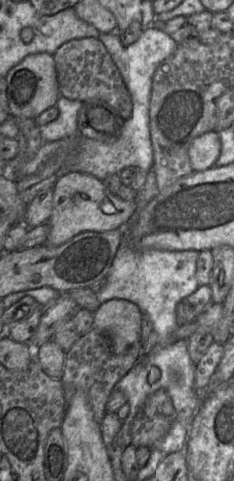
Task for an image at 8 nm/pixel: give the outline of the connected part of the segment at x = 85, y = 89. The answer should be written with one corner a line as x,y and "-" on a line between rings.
80,38
61,45
53,54
60,95
69,100
101,100
127,120
132,115
130,93
111,55
98,38

